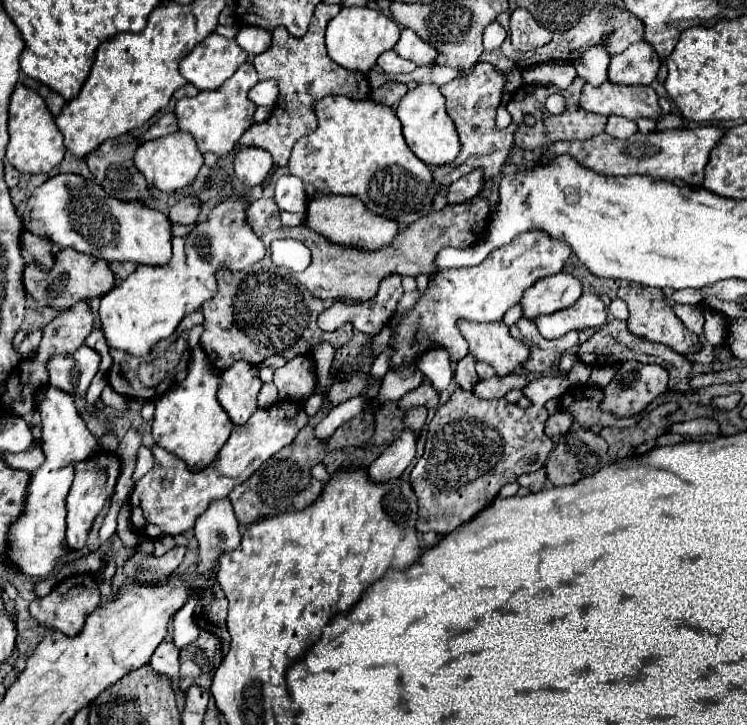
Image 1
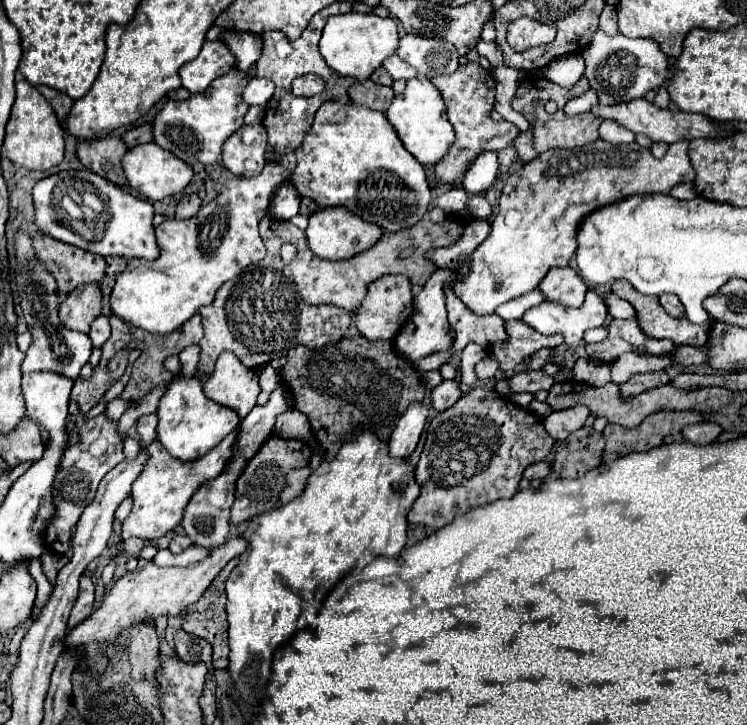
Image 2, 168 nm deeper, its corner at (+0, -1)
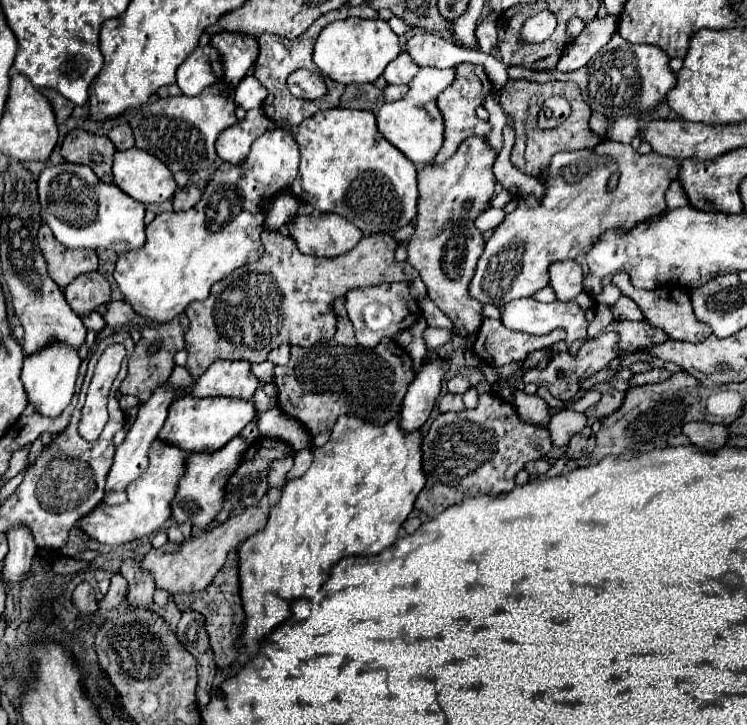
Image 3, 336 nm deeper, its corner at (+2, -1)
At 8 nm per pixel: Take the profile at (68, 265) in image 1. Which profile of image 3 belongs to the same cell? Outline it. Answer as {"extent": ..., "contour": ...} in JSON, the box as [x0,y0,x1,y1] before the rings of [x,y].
{"extent":[38,224,98,288],"contour":[[[42,224],[38,230],[38,246],[46,258],[50,278],[60,286],[66,288],[70,282],[74,282],[80,274],[98,270],[98,256],[92,250],[70,250],[62,246],[48,224]]]}

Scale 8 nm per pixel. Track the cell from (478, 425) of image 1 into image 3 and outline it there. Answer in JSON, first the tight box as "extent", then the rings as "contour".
{"extent":[414,392,552,518],"contour":[[[494,392],[480,394],[474,410],[446,412],[430,424],[428,434],[422,440],[426,486],[418,494],[414,508],[434,518],[466,498],[510,492],[516,486],[514,478],[524,464],[546,458],[550,448],[552,438],[546,428],[520,420],[516,408]]]}

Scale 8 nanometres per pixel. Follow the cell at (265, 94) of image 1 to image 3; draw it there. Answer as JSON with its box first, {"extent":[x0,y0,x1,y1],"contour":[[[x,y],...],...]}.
{"extent":[236,74,266,110],"contour":[[[248,74],[238,86],[236,86],[236,104],[242,106],[244,110],[252,110],[252,108],[260,108],[264,98],[266,98],[266,90],[264,86],[252,76]]]}

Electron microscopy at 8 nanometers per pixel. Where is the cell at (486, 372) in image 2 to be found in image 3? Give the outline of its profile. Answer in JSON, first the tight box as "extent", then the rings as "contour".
{"extent":[440,394,464,412],"contour":[[[444,394],[442,400],[440,400],[440,412],[458,412],[464,408],[464,402],[462,402],[462,396],[460,394]]]}

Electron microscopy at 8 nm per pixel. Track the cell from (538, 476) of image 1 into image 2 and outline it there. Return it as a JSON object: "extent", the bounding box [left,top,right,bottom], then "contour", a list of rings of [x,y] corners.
{"extent":[524,462,550,480],"contour":[[[536,462],[536,464],[532,464],[532,466],[528,466],[528,468],[524,470],[524,478],[526,478],[526,480],[546,478],[548,474],[550,474],[550,466],[548,466],[548,462]]]}

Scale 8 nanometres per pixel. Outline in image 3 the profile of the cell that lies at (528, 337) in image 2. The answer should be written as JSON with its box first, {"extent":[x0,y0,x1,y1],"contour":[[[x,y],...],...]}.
{"extent":[474,318,566,368],"contour":[[[488,318],[482,322],[476,334],[474,352],[490,366],[500,368],[512,362],[522,362],[532,350],[540,350],[564,338],[566,338],[566,332],[562,328],[546,336],[532,336],[532,334],[510,330],[500,320]]]}

